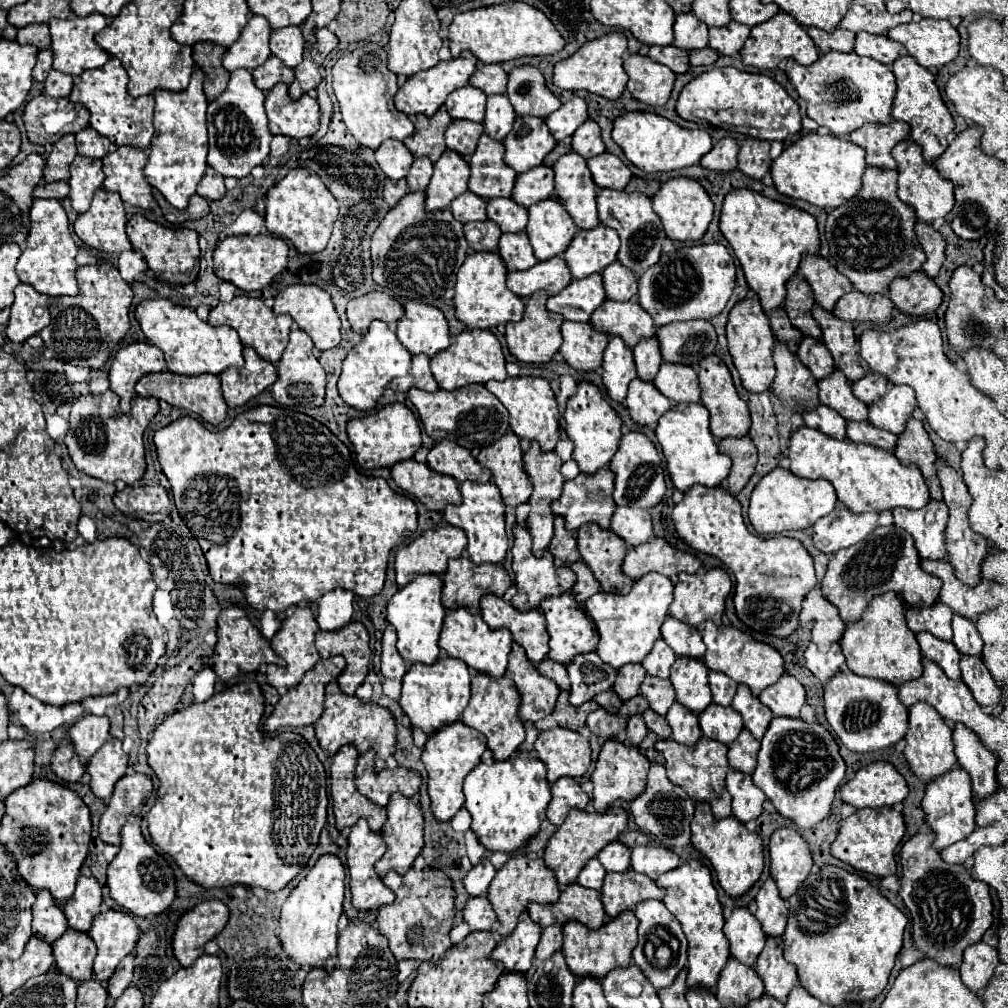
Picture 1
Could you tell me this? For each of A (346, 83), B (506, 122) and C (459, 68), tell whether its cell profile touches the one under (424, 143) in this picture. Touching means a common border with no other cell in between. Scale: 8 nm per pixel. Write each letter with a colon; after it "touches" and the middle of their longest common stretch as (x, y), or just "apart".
A: touches (413, 129)
B: apart
C: touches (429, 115)

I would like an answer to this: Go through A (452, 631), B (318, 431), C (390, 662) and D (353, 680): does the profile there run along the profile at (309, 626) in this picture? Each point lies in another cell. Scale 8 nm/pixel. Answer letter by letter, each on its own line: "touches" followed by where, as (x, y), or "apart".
A: apart
B: touches (290, 608)
C: apart
D: touches (315, 645)

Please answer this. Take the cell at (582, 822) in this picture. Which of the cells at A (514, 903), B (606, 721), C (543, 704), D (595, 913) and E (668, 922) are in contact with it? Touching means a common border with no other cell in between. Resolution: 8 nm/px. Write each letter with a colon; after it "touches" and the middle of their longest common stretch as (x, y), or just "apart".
A: touches (552, 872)
B: apart
C: apart
D: touches (568, 884)
E: apart

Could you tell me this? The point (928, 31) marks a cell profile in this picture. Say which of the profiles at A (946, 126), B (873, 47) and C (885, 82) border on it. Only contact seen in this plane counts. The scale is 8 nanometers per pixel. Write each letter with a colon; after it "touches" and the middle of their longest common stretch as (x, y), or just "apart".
A: touches (917, 61)
B: touches (897, 42)
C: apart

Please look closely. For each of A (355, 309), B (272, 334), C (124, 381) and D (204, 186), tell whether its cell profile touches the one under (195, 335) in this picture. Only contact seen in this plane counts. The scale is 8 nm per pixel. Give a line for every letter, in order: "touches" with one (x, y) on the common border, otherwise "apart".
A: apart
B: touches (230, 327)
C: touches (159, 350)
D: apart

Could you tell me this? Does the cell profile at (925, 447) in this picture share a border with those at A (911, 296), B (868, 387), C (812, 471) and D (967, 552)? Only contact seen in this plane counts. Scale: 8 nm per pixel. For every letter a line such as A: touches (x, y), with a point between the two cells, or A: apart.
A: apart
B: apart
C: touches (918, 469)
D: touches (939, 479)

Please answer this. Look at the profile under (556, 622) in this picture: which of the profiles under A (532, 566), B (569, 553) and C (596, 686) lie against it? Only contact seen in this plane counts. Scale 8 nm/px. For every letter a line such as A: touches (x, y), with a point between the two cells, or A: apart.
A: touches (553, 596)
B: apart
C: touches (579, 654)

